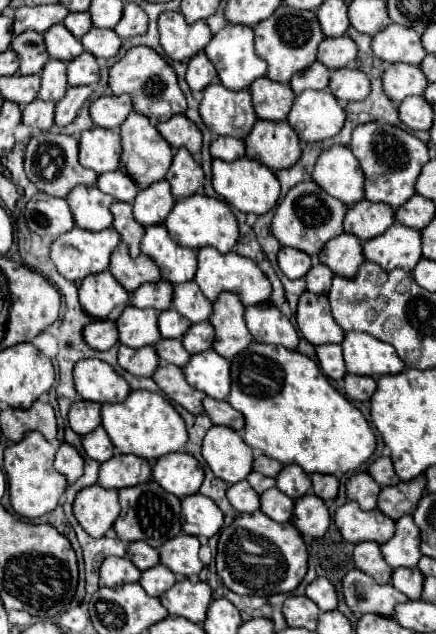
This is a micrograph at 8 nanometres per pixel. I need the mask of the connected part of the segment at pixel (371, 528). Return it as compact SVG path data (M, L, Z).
M346 502L344 506L340 506L336 510L334 522L348 542L374 540L384 544L388 542L388 538L392 538L396 528L396 522L380 510L364 512L356 502Z

